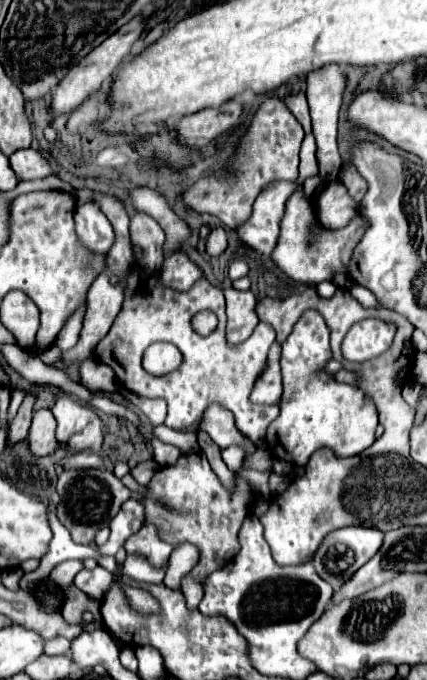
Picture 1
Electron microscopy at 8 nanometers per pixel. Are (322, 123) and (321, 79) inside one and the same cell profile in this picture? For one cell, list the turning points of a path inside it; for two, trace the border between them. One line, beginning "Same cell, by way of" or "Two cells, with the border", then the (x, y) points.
Same cell, by way of (326, 115)

